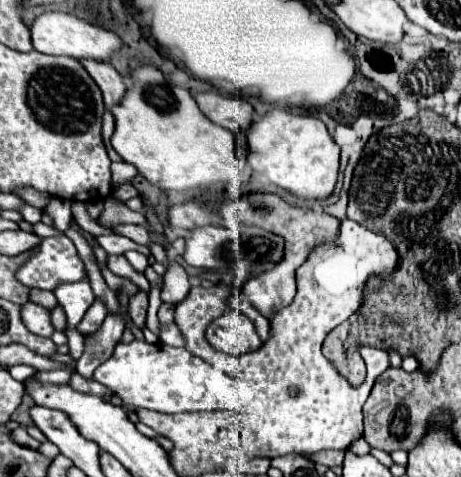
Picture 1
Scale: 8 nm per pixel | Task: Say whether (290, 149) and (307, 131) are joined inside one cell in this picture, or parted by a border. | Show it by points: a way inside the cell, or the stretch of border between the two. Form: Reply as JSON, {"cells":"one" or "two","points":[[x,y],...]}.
{"cells":"one","points":[[301,142]]}

